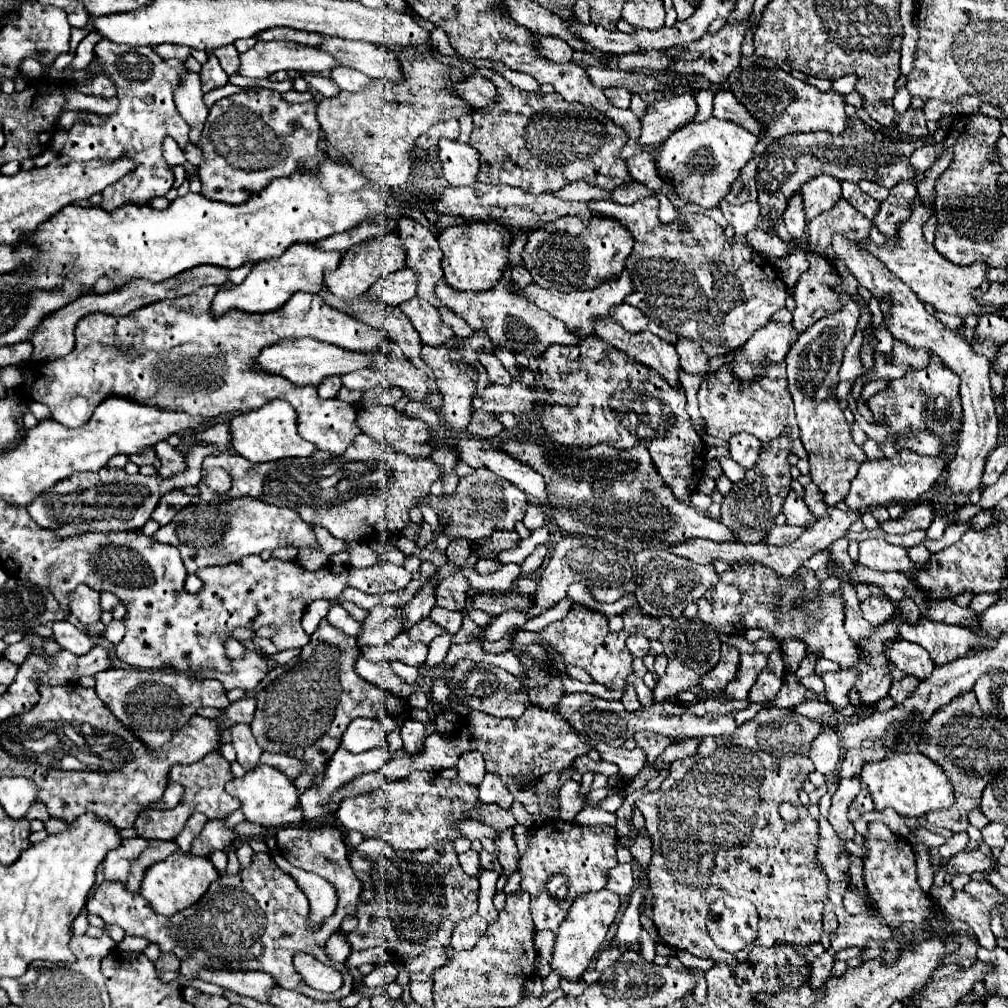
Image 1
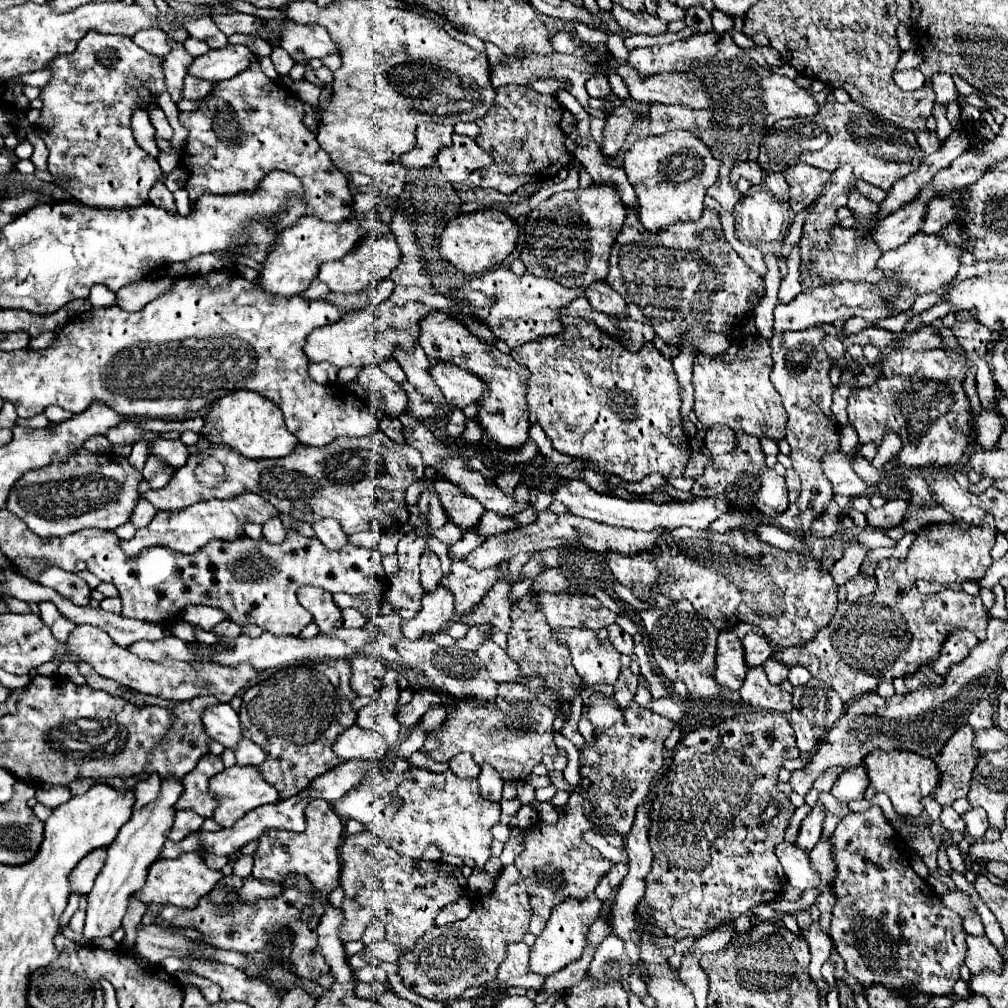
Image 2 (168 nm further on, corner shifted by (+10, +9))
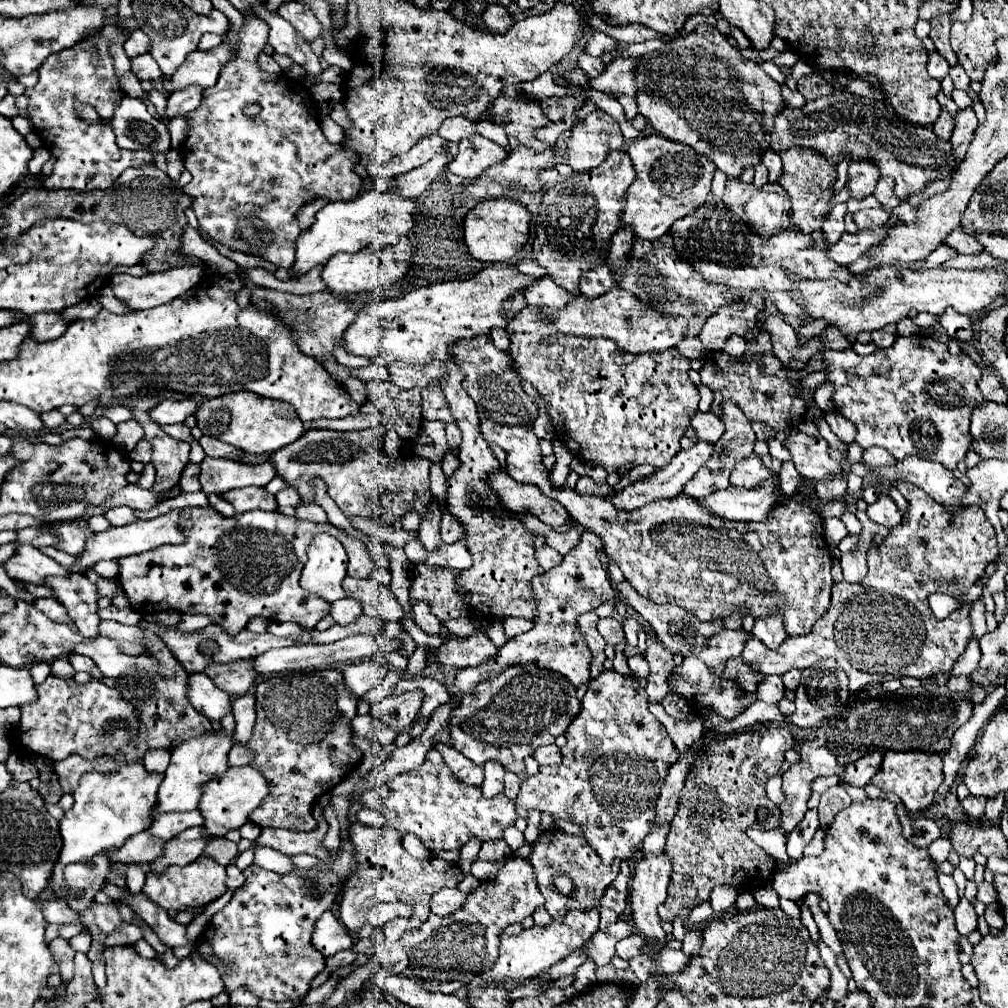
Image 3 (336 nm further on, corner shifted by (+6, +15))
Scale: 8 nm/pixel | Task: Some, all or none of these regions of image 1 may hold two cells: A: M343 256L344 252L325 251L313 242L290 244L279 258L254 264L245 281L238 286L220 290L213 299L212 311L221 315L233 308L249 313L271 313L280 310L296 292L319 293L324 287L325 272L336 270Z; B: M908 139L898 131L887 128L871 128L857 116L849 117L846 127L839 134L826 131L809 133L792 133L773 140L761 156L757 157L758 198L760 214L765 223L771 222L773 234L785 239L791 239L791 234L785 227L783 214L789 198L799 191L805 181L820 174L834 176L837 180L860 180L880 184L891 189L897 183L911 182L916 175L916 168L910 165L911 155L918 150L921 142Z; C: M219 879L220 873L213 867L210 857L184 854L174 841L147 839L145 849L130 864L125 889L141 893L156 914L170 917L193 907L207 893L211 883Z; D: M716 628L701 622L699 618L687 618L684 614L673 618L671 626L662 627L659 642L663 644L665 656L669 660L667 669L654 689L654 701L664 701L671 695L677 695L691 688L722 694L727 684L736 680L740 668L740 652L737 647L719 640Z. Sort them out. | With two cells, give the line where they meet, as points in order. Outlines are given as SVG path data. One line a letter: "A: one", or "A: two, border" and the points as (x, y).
A: one
B: one
C: two, border (177, 848), (173, 853), (153, 863), (146, 870), (141, 880), (140, 892)
D: two, border (722, 644), (717, 663), (699, 682), (699, 687)

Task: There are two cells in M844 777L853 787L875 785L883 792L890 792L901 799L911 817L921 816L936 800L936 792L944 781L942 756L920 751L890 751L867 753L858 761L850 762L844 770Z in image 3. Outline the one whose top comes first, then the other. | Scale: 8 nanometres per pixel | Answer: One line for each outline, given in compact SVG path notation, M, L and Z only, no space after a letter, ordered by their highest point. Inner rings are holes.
M920 751L884 752L879 772L871 778L870 783L883 792L890 792L901 799L905 810L911 817L921 816L936 800L936 792L944 781L944 764L942 756L936 753Z
M884 752L867 753L867 756L861 757L858 761L850 762L849 767L844 770L844 777L849 785L853 787L867 786L871 778L879 772Z

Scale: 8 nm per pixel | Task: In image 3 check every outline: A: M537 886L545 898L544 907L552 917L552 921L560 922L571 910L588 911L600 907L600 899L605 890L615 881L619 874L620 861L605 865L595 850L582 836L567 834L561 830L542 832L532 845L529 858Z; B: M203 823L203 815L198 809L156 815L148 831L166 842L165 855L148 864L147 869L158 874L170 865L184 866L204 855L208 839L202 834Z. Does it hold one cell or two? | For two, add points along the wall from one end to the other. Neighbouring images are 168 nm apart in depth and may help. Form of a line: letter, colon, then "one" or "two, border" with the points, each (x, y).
A: one
B: two, border (201, 826), (185, 828), (166, 842)

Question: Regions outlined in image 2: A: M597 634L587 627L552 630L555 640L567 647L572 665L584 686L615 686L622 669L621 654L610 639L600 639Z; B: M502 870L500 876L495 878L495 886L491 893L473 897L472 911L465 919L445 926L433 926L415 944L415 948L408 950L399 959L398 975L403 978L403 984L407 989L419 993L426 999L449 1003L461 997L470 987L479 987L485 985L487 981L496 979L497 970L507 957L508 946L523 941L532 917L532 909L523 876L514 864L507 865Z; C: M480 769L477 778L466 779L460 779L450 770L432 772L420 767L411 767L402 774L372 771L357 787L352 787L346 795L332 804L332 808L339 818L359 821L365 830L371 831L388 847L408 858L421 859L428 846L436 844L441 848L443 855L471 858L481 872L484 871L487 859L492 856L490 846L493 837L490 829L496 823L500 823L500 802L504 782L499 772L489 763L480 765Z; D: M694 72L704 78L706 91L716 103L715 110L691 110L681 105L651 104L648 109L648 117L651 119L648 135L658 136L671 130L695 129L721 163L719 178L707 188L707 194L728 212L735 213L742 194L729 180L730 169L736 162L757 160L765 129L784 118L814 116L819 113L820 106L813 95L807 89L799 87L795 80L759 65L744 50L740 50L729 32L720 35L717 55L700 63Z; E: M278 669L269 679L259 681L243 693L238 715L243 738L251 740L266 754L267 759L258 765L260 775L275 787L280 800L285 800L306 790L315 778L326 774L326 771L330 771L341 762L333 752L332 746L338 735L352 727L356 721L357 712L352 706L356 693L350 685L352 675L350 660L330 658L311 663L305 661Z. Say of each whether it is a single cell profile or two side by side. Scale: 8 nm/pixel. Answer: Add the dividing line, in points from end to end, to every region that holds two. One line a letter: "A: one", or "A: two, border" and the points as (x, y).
A: one
B: one
C: two, border (476, 778), (479, 793), (487, 800), (499, 802)
D: one
E: one

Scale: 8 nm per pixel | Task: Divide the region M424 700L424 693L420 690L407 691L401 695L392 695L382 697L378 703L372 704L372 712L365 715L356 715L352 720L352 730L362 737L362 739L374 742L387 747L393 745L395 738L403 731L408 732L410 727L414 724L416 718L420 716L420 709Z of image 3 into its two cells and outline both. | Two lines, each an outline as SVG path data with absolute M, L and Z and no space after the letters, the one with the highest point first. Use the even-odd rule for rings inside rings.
M420 690L407 691L401 695L382 697L378 703L372 704L370 715L384 725L388 725L397 734L408 732L416 718L420 716L420 709L424 700L424 693Z
M370 714L356 715L352 720L352 730L362 739L387 747L393 745L397 737L397 731L384 725L383 721L372 717Z

